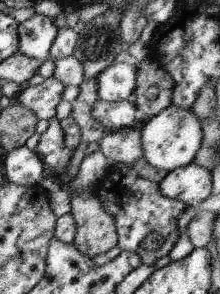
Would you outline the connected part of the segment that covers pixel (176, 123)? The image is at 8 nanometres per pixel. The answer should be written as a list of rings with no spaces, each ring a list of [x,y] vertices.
[[[170,104],[141,125],[140,142],[143,157],[155,169],[168,172],[194,160],[201,143],[202,131],[198,117],[190,109]]]

